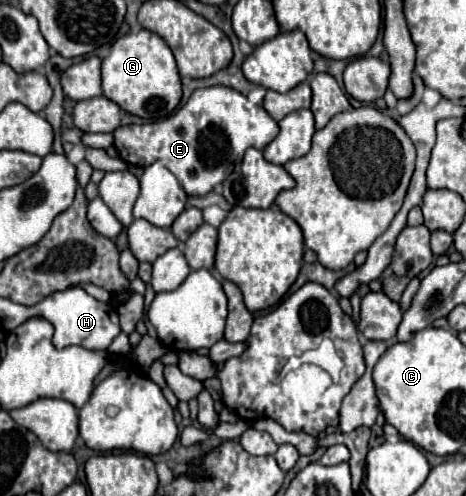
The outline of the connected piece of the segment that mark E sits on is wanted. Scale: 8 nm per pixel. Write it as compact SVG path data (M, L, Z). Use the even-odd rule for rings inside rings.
M215 85L195 89L189 101L171 117L155 123L117 127L113 137L125 163L147 169L155 161L161 161L173 175L177 175L185 193L195 197L207 195L215 185L223 183L233 167L241 163L245 149L265 149L277 137L277 131L277 121L271 119L261 105L253 105L243 93L231 87Z

